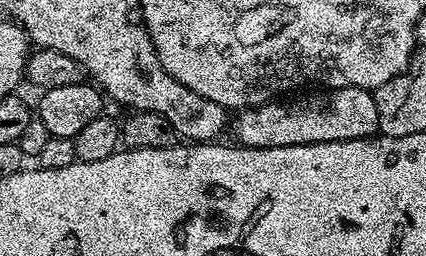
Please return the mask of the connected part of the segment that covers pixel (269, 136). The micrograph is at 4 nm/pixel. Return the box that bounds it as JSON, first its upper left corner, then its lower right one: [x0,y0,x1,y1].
[235,88,380,148]

